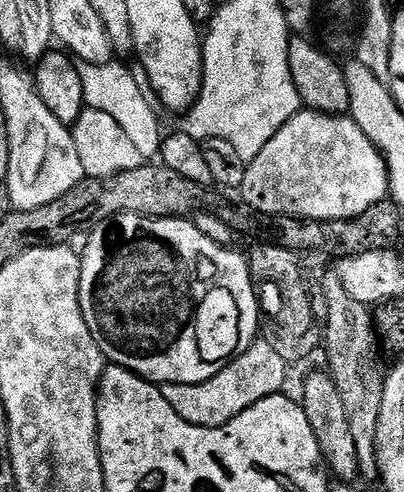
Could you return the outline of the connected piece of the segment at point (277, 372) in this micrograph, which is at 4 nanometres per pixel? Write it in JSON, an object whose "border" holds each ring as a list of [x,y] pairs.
{"border":[[[256,339],[255,343],[242,349],[235,359],[224,364],[216,376],[196,384],[164,384],[163,397],[185,422],[202,428],[220,428],[229,423],[237,414],[249,410],[257,402],[270,396],[280,395],[287,384],[289,365],[273,346],[265,339]]]}

